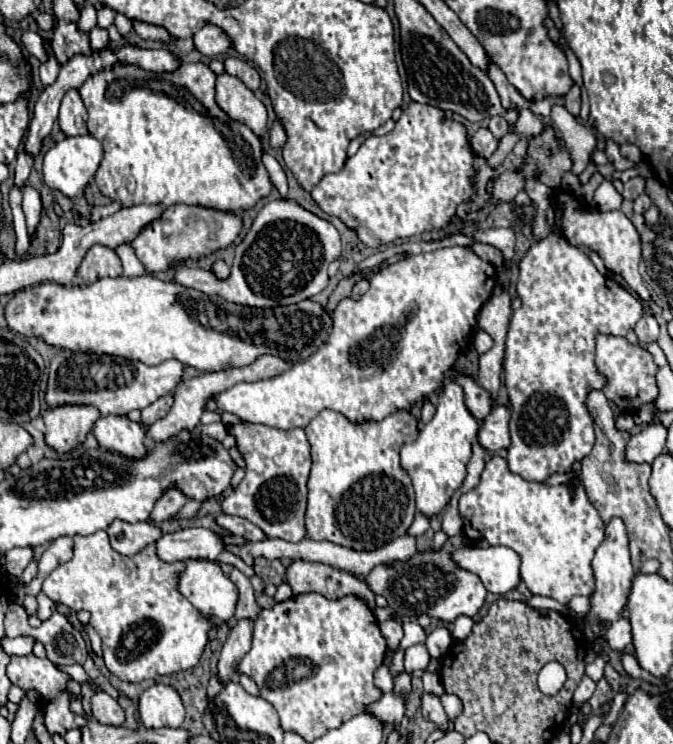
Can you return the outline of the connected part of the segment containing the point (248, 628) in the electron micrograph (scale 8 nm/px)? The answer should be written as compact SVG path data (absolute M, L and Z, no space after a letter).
M238 620L230 628L228 640L222 646L220 658L218 658L218 682L226 684L236 680L238 676L238 662L242 656L250 650L250 640L252 640L252 622L250 620Z

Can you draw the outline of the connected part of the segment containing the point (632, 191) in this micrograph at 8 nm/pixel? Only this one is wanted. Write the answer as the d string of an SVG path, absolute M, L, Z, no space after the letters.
M636 176L636 178L632 178L632 180L626 182L622 196L624 196L626 200L634 200L634 198L640 196L642 192L644 192L644 178L642 178L642 176Z

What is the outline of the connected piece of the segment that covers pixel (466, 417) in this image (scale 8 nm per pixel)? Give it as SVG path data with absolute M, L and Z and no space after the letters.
M450 378L440 392L438 408L434 418L420 430L418 438L410 444L404 444L400 450L400 462L406 474L410 474L414 496L416 496L416 514L424 514L426 518L442 512L452 494L462 486L466 478L466 464L472 456L472 442L480 430L478 420L464 406L462 388Z

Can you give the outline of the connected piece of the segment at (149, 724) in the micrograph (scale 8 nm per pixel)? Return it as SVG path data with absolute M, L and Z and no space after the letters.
M154 684L140 696L140 720L146 728L180 728L184 706L178 692L166 684Z

